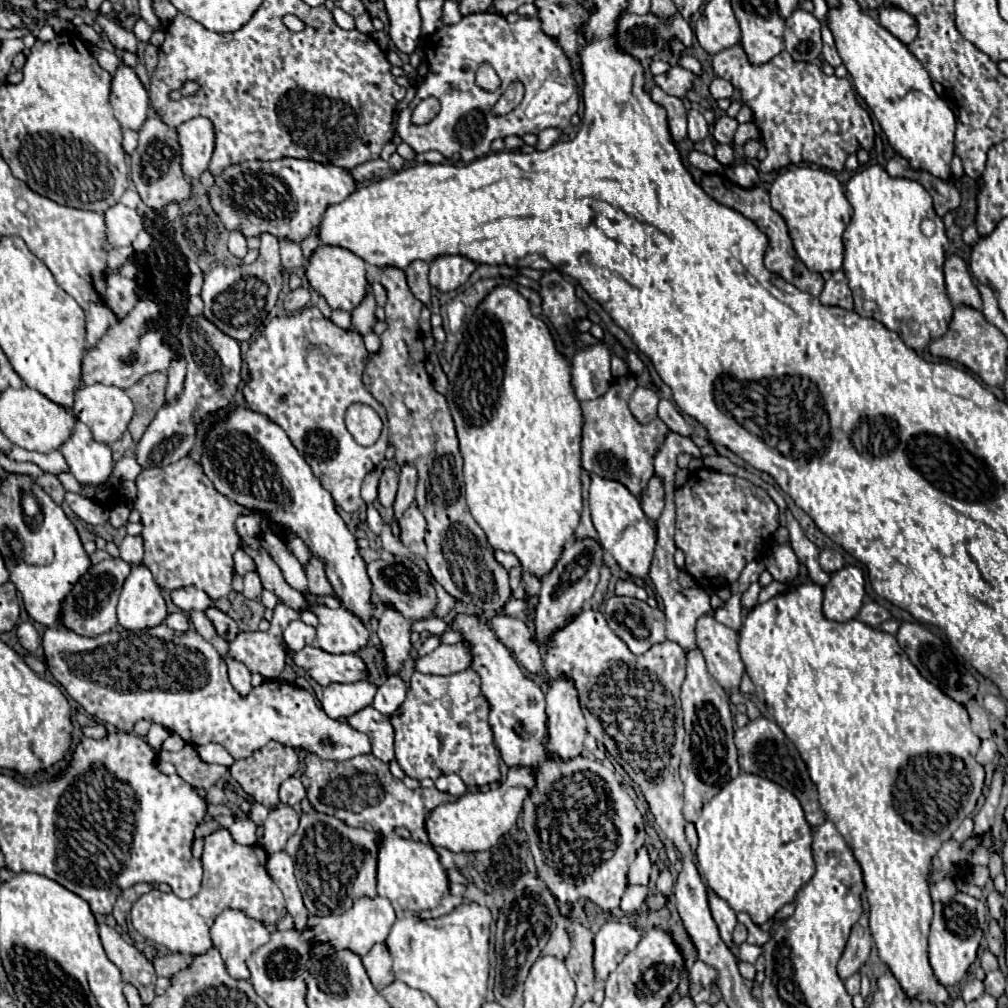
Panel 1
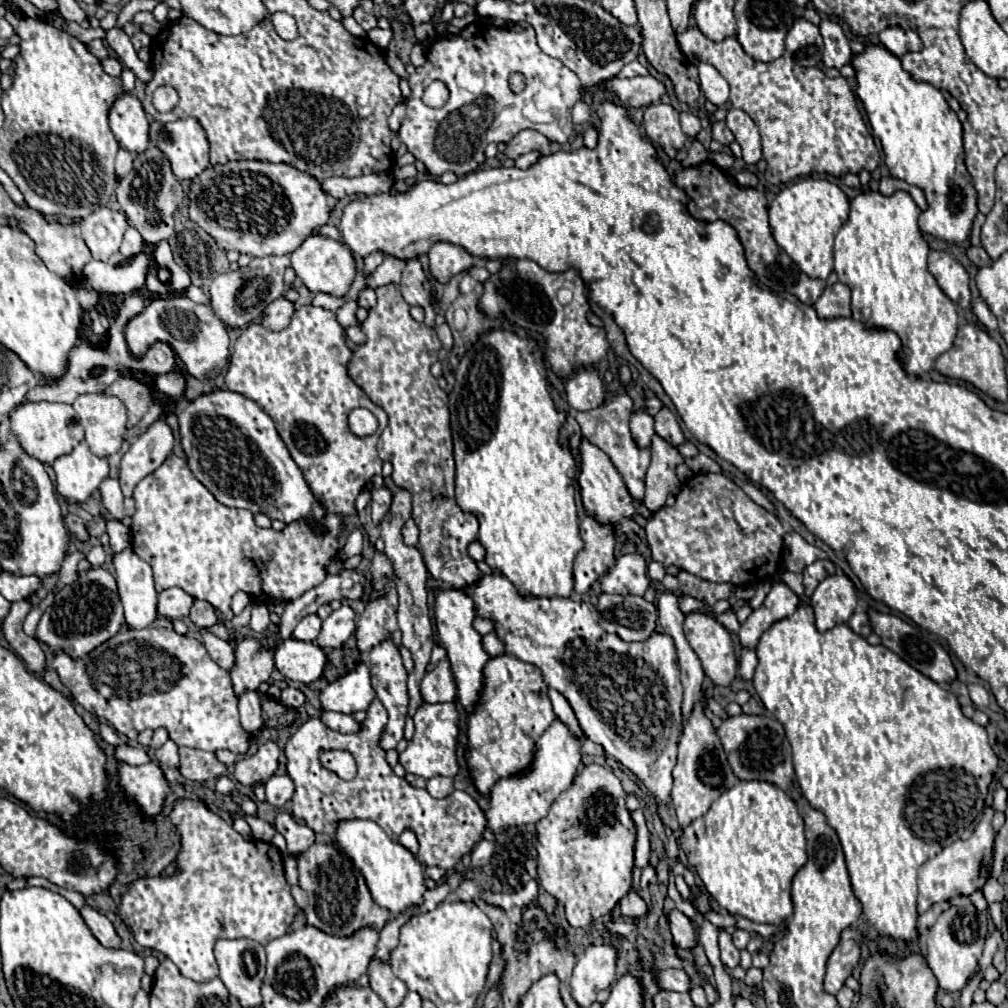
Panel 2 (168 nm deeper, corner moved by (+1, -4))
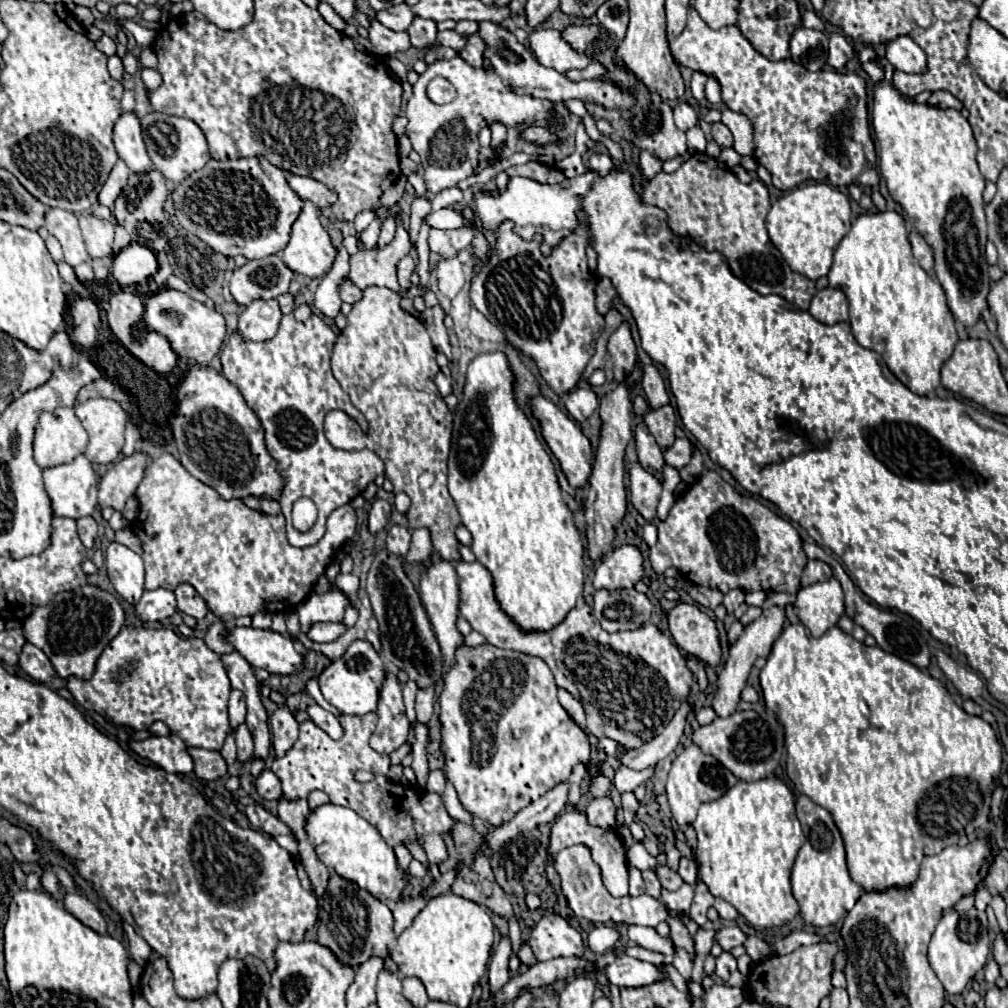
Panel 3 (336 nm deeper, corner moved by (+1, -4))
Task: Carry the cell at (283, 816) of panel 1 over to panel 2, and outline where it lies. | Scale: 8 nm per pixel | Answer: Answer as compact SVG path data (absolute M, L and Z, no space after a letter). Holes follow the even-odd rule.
M280 812L276 816L274 828L276 828L276 832L280 832L286 838L288 852L294 854L294 856L304 852L304 850L308 850L310 844L314 842L314 838L316 838L316 834L306 824L296 822L292 818L292 814L288 814L288 812Z

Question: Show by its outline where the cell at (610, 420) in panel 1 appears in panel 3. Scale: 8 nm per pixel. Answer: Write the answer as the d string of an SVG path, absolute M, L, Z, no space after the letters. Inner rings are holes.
M638 462L630 470L630 502L644 516L646 522L656 520L656 506L660 500L662 484L646 472Z

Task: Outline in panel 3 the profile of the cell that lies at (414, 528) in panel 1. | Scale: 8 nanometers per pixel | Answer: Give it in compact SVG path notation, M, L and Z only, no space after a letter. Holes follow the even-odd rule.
M392 526L388 530L388 538L386 538L386 550L396 554L396 556L406 556L408 548L410 548L410 530L404 526Z

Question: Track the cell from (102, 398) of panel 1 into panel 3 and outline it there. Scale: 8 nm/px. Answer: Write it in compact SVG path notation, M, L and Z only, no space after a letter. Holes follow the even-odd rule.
M94 398L74 406L78 420L86 428L90 442L84 456L92 464L110 464L118 458L124 446L124 428L128 414L116 400Z

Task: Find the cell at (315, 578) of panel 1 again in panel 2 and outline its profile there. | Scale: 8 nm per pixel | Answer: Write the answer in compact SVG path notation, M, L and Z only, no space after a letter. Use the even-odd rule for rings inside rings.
M174 454L134 488L134 502L132 550L152 566L158 590L178 586L190 596L210 602L218 612L230 610L236 590L244 590L256 600L298 600L344 568L334 562L340 516L324 518L328 530L324 536L318 536L308 522L288 524L282 532L258 528L252 512L220 504L196 480L186 460Z

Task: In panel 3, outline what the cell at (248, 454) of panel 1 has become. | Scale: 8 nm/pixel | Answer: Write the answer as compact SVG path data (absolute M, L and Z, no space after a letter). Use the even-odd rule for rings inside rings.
M192 366L178 386L178 400L180 416L172 424L172 432L176 430L180 462L194 478L214 488L226 500L244 498L248 494L256 498L278 498L284 480L276 472L276 462L272 460L272 456L268 456L268 450L264 448L264 430L260 428L258 416L248 408L248 404L244 404L240 390L232 382L228 382L220 372L216 372L210 366Z

